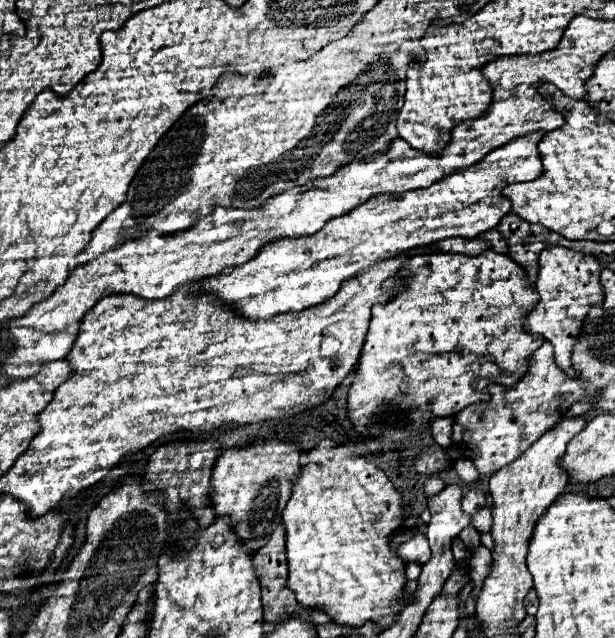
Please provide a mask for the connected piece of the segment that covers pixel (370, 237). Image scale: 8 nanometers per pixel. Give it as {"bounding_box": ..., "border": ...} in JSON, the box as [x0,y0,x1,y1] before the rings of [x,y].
{"bounding_box":[202,131,544,321],"border":[[[538,131],[520,139],[512,139],[510,143],[492,151],[472,169],[456,171],[444,177],[444,181],[436,181],[436,185],[430,185],[428,189],[416,189],[412,193],[400,193],[400,195],[372,197],[360,207],[352,209],[352,213],[346,213],[344,217],[334,217],[332,221],[328,221],[328,225],[324,225],[324,229],[320,229],[320,233],[314,233],[312,237],[288,237],[284,241],[272,241],[272,245],[266,245],[266,249],[256,253],[252,261],[246,261],[244,265],[234,267],[230,273],[222,273],[220,277],[204,279],[202,293],[234,307],[240,313],[240,317],[248,321],[272,319],[280,313],[302,311],[312,305],[328,301],[344,281],[408,249],[424,247],[442,241],[446,237],[474,239],[478,233],[494,229],[500,223],[500,219],[510,211],[510,201],[502,197],[502,189],[506,185],[518,181],[532,181],[542,173],[542,161],[536,147],[542,135],[544,133]]]}

